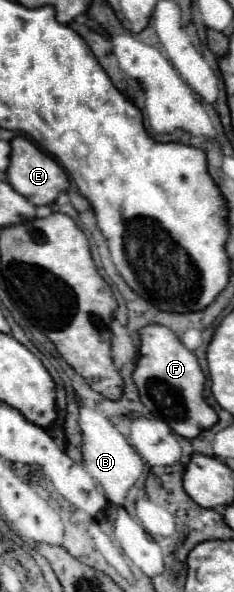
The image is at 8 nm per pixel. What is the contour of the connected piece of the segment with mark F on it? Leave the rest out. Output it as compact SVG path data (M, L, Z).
M147 324L139 330L139 358L133 370L133 382L139 390L141 402L153 416L163 418L173 432L195 438L201 430L211 428L217 422L215 410L203 400L205 376L191 350L187 350L179 338L161 324Z

